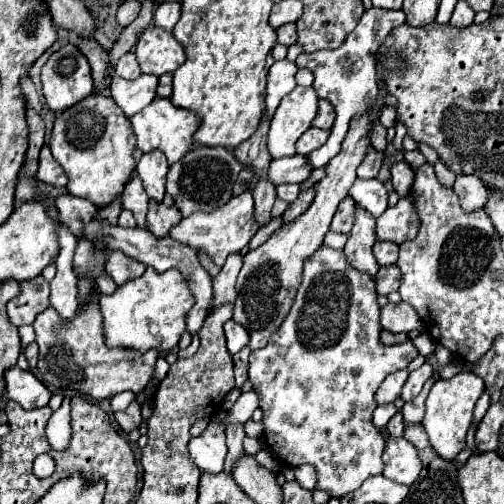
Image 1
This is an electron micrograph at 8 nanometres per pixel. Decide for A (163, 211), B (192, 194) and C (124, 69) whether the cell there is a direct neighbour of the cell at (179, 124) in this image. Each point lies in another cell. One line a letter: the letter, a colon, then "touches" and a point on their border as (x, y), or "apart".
A: apart
B: touches (182, 156)
C: apart

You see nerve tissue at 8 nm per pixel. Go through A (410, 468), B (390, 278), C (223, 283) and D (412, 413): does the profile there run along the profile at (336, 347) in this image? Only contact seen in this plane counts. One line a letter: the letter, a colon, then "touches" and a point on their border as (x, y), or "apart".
A: touches (382, 458)
B: touches (375, 287)
C: apart
D: apart

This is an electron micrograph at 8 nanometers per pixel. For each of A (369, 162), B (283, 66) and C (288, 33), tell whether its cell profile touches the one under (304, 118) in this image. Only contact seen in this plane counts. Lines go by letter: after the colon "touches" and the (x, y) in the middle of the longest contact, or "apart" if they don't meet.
A: apart
B: touches (280, 102)
C: apart

